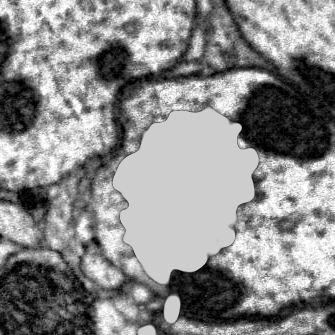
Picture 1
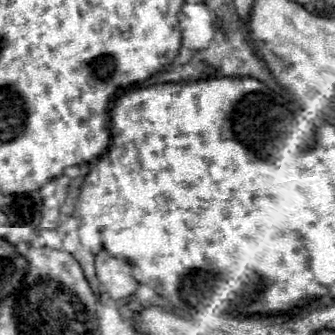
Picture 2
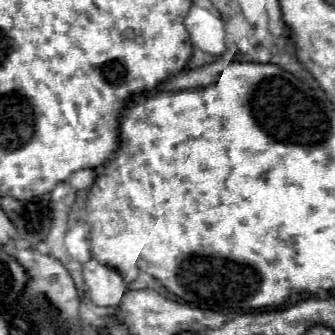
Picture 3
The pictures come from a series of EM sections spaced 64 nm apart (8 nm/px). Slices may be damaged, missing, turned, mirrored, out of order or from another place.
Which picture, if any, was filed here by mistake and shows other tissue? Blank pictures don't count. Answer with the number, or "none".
none

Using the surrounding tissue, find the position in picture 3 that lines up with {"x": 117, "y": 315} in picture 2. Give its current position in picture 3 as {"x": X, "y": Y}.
{"x": 103, "y": 322}

